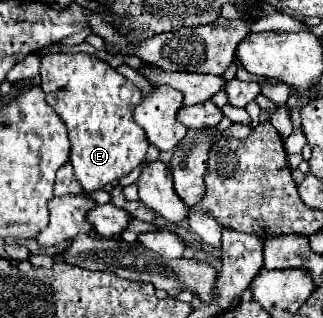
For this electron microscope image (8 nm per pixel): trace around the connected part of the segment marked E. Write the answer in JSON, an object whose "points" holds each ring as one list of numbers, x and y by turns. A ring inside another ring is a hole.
{"points":[[87,53,43,55,41,89,45,101,67,127,71,165,83,191,93,193,105,185,117,183,123,175,143,163,149,141,145,131,133,121,133,107,141,101,141,91,105,61]]}

